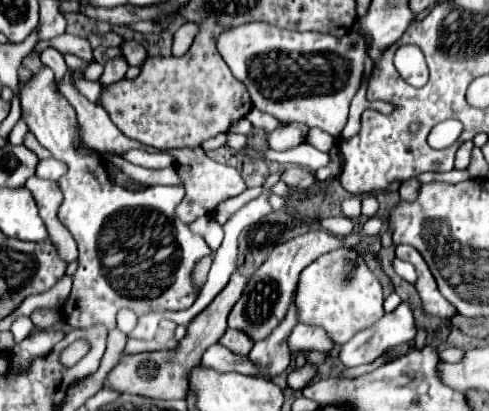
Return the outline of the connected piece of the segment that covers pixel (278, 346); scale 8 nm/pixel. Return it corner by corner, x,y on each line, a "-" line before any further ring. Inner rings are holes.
292,304
292,308
288,310
288,316
284,318
284,322
280,322
276,332
272,332
268,340
256,342
248,354
248,360
256,368
260,368
260,372
264,372
266,378
270,380
282,374
290,364
290,350
288,350
286,338
294,326
296,326
296,306

